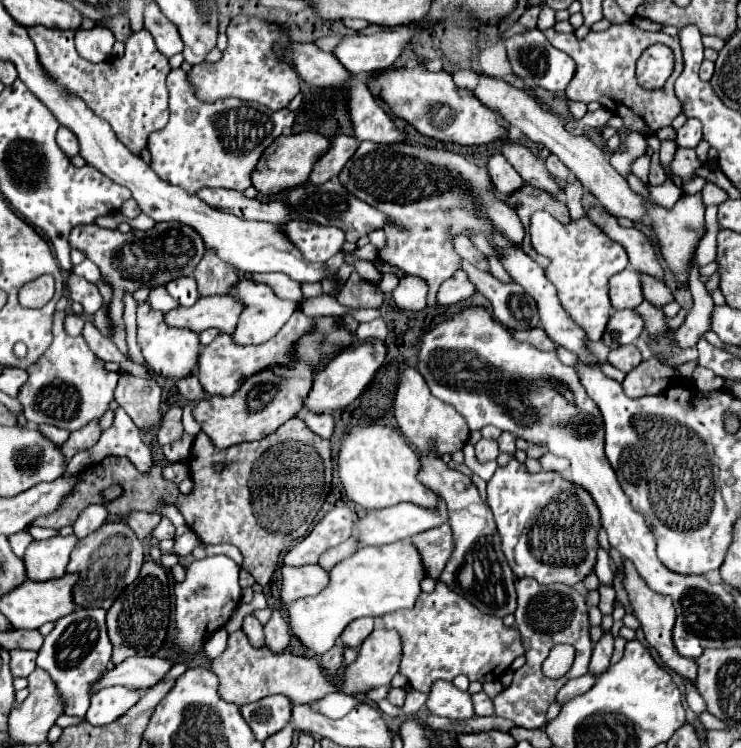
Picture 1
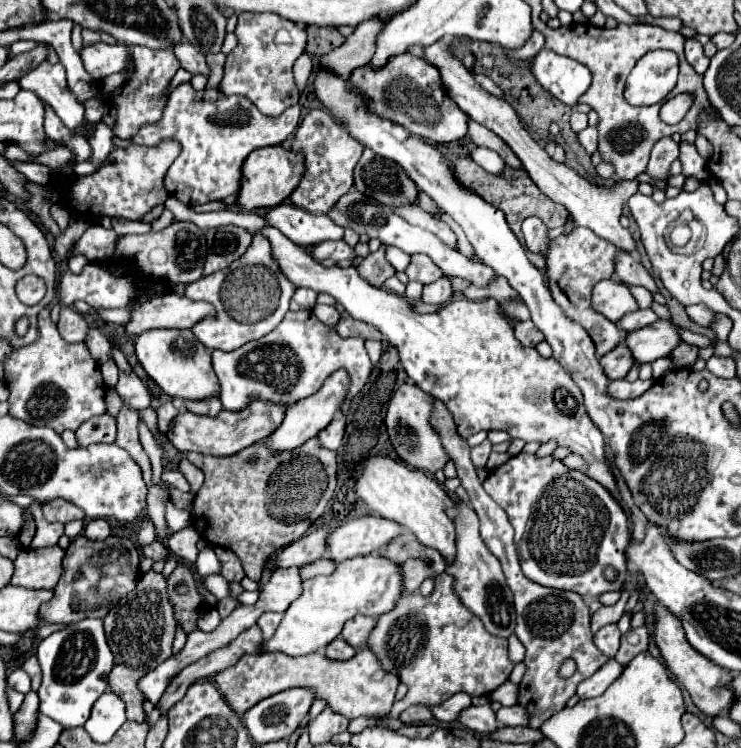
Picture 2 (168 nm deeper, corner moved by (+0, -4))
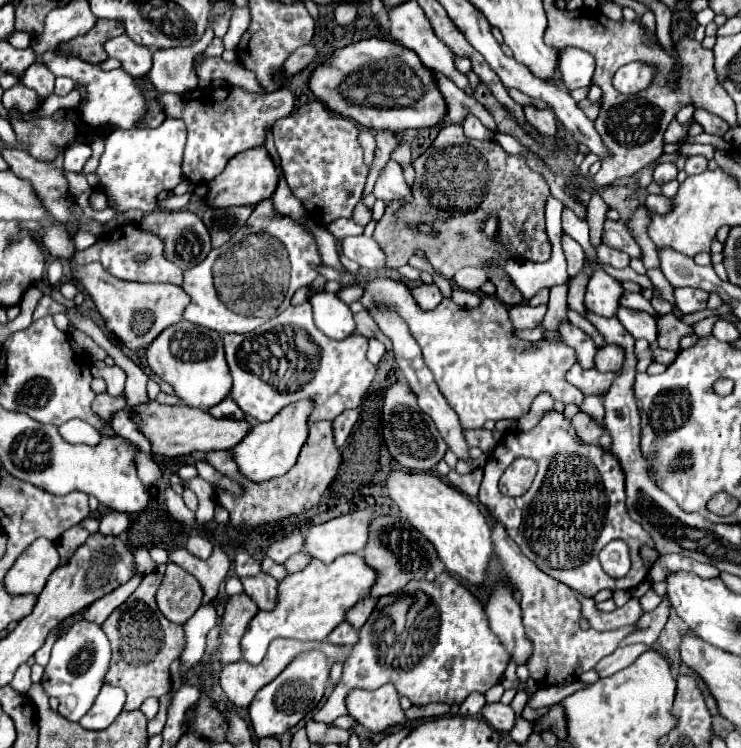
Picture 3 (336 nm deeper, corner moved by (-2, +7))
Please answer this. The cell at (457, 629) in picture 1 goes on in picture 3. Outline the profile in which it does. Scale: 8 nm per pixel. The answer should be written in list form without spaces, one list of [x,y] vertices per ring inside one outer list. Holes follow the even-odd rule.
[[[448,572],[436,576],[436,580],[412,580],[400,592],[378,598],[372,616],[358,632],[358,644],[350,650],[348,660],[344,662],[344,672],[334,692],[326,700],[326,704],[314,714],[316,722],[330,724],[338,716],[346,712],[346,696],[354,688],[376,690],[388,682],[392,682],[400,696],[406,696],[414,706],[426,706],[430,702],[446,702],[446,704],[462,704],[472,692],[488,692],[492,686],[502,682],[504,670],[508,666],[508,654],[500,644],[498,636],[486,624],[486,614],[478,598],[464,588],[456,578]]]

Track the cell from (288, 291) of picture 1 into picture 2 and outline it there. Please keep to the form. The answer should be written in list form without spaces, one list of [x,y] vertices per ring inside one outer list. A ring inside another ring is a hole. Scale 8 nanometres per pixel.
[[[296,289],[292,297],[292,311],[302,311],[302,309],[314,309],[316,305],[316,291],[310,289]]]

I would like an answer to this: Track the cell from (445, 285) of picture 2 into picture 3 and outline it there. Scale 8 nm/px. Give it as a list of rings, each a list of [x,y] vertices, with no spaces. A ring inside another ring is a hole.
[[[418,284],[418,286],[412,286],[410,292],[416,304],[420,304],[420,308],[424,310],[432,310],[442,302],[442,294],[434,284]]]

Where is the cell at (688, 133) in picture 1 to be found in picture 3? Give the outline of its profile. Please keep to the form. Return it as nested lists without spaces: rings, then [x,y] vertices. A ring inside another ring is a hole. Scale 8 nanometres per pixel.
[[[690,156],[690,158],[686,160],[684,170],[686,170],[688,176],[692,176],[692,174],[700,174],[700,172],[704,172],[706,166],[708,166],[708,160],[706,160],[704,156]]]

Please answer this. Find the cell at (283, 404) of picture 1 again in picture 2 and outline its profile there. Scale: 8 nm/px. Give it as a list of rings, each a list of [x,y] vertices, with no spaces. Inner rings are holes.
[[[254,399],[254,403],[246,405],[242,411],[232,413],[232,411],[222,409],[214,419],[210,419],[208,415],[194,415],[186,411],[186,413],[180,413],[170,423],[168,439],[182,453],[196,451],[204,455],[234,455],[242,451],[244,447],[270,437],[270,433],[278,429],[278,423],[282,423],[282,415],[286,413],[288,407],[290,405],[284,405],[284,403],[270,403],[264,399]]]

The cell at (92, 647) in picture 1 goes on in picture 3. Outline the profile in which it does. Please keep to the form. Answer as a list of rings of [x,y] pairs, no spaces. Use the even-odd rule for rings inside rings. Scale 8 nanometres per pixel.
[[[78,620],[58,638],[58,642],[52,648],[50,662],[44,668],[42,686],[48,696],[56,696],[60,700],[58,714],[62,718],[78,722],[88,712],[100,688],[104,686],[108,664],[110,664],[110,644],[98,624]]]

